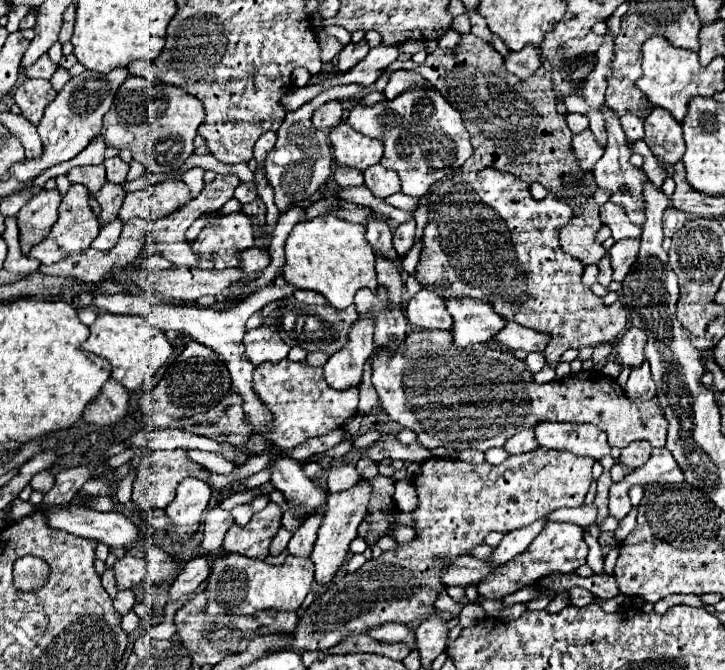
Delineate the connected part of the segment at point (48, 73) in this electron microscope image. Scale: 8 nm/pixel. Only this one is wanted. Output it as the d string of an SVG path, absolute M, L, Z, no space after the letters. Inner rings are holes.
M44 54L44 56L40 56L40 60L38 60L34 66L26 68L26 76L28 76L28 78L46 78L46 80L50 80L56 70L58 70L58 64L54 64L54 62Z

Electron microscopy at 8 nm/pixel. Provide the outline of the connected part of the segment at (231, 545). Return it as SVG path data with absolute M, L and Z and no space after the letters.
M270 502L262 512L254 514L246 526L234 524L228 530L224 550L264 560L268 556L270 540L276 536L278 528L280 528L280 506Z

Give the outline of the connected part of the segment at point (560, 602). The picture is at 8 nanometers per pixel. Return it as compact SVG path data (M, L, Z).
M562 592L556 595L556 597L551 600L551 602L546 607L546 611L554 614L561 611L564 607L569 604L568 592Z

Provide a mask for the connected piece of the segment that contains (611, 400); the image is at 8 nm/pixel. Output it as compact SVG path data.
M420 330L406 336L402 346L396 352L376 350L372 362L374 374L372 384L378 392L380 404L384 412L404 428L410 428L418 442L428 448L446 446L448 450L460 452L466 448L486 452L488 448L502 446L512 434L522 428L534 428L542 420L558 420L558 422L590 422L598 430L608 434L608 442L616 448L626 448L632 442L646 440L652 446L664 446L666 442L666 418L662 416L662 408L656 402L642 402L640 406L628 400L618 382L602 372L578 372L570 374L562 380L554 380L548 384L534 382L530 378L530 370L526 362L518 360L512 350L498 350L490 346L474 346L474 348L454 348L450 344L448 330Z

